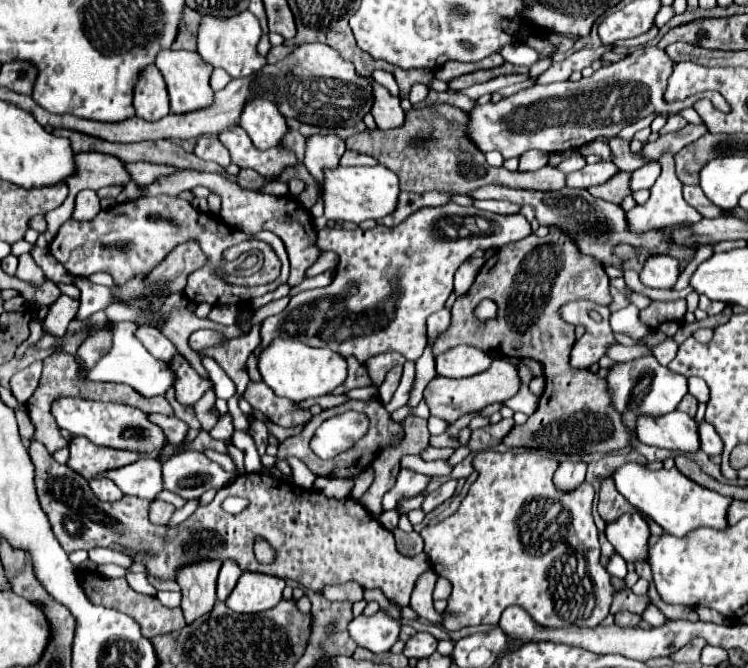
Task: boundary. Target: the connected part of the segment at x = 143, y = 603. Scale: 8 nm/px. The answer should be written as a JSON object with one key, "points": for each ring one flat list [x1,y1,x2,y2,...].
{"points":[[78,570,78,582,80,582,80,586,82,586,82,590,84,590,84,594,88,596,90,602,132,616,140,624,142,634,148,640,158,636,158,634,168,634,172,630,180,630,180,628,186,626,180,608,166,608,156,596,146,596,146,594,134,592,130,588,130,584,126,582,126,578,106,578,106,576,98,574,98,572]]}

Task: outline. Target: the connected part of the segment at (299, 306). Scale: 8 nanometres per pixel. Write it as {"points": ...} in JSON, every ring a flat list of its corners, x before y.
{"points":[[458,204,420,208,394,228,376,226,372,230,344,230,326,226,318,232,318,246,322,250,336,252,340,258,332,284,326,288,298,292,296,296,292,296,286,310,276,316,268,316,262,322,262,344,256,348,256,356,274,338,286,338,300,340,306,346,314,348,330,348,342,354,344,358,354,356,358,362,366,362,374,354,384,354,386,350,400,352,406,360,416,362,416,358,420,358,426,346,426,318,444,308,448,296,452,294,452,280,458,266,476,250,500,248,530,234,530,222,522,214,500,216,488,214,474,206,466,208]]}

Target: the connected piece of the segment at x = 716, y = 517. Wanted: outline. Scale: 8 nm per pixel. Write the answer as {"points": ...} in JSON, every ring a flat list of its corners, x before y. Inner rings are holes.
{"points":[[626,462,620,468,616,468,612,474,616,490,644,516,654,520,664,528,664,532,672,536,686,536,690,530,698,526,710,526,716,530,722,530,728,526,726,522,726,508,730,506,732,498,726,498,718,492,712,492,708,488,700,488,696,482,680,474,676,468,662,468,662,470,648,470,646,464]]}

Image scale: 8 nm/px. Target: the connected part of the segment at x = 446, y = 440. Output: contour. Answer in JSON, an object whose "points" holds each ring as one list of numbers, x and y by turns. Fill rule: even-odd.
{"points":[[447,433,430,436,429,444,435,448,452,448,454,450,460,447,459,441,449,437]]}

